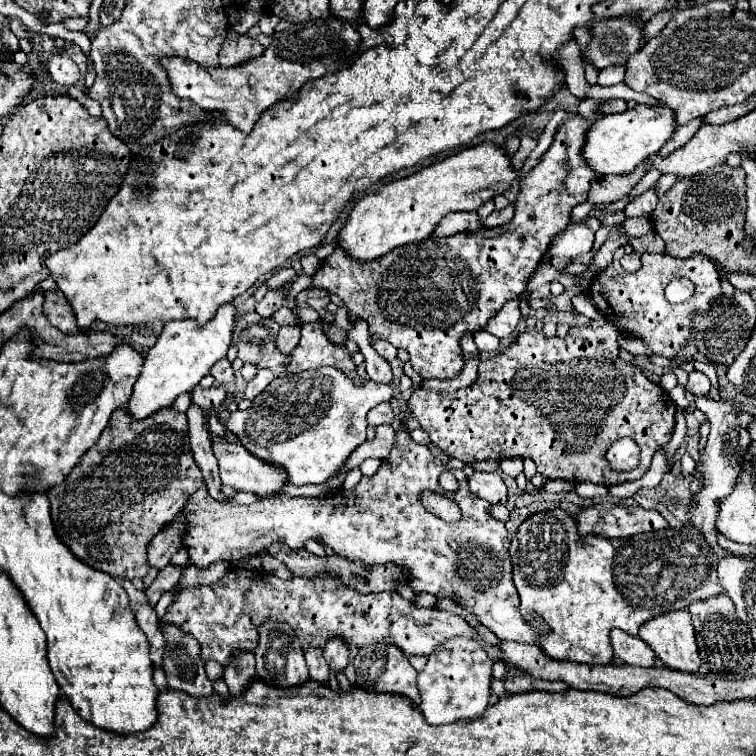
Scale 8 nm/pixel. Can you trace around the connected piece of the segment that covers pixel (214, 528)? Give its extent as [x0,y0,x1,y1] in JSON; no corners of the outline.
[183,431,545,645]

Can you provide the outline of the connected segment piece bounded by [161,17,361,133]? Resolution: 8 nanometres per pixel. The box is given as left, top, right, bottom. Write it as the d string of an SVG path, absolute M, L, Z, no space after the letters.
M331 17L295 23L287 31L275 33L265 53L259 59L249 59L249 63L243 63L241 67L197 67L181 57L165 57L161 59L161 67L165 67L171 91L177 97L189 99L205 111L221 111L233 127L249 133L265 109L297 91L301 83L335 71L337 63L351 59L351 51L357 55L359 41L361 37L351 23Z

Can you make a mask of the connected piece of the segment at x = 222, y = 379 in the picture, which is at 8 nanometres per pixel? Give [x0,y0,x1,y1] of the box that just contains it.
[209,359,235,385]

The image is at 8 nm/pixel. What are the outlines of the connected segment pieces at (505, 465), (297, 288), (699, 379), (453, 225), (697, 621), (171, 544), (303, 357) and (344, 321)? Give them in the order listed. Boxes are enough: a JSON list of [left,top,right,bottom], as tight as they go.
[[499,459,523,477],[286,274,312,310],[687,371,711,395],[431,211,481,237],[689,595,755,679],[149,527,181,569],[289,319,364,385],[334,306,354,332]]

